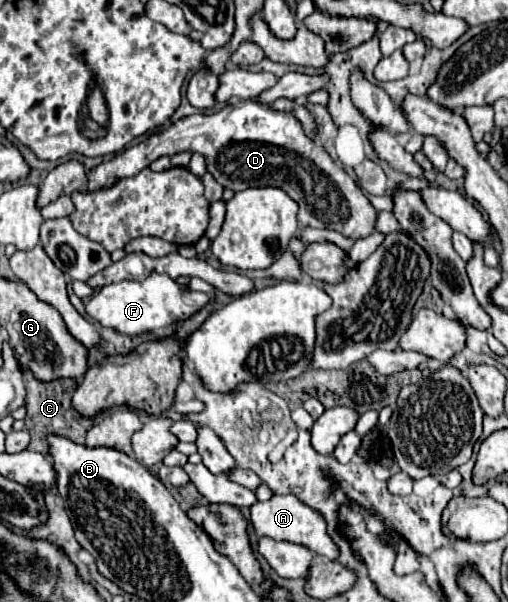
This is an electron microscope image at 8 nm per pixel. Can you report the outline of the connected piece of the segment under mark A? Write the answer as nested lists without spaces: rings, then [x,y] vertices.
[[[273,495],[269,501],[257,501],[255,505],[251,505],[251,525],[255,529],[255,533],[259,537],[271,537],[275,541],[289,541],[289,543],[297,543],[303,545],[307,549],[311,549],[313,553],[327,557],[327,559],[337,559],[339,551],[335,547],[335,543],[331,541],[331,537],[327,535],[327,525],[323,521],[323,517],[319,513],[315,513],[313,509],[305,507],[303,503],[299,503],[297,497],[293,495]]]

